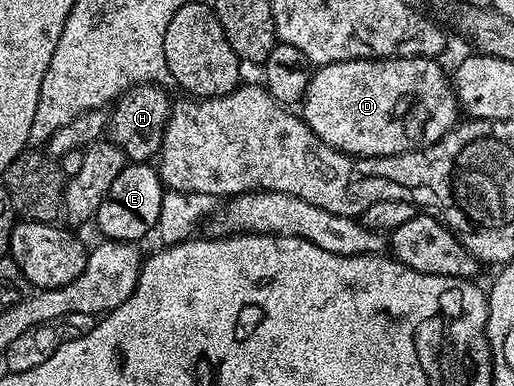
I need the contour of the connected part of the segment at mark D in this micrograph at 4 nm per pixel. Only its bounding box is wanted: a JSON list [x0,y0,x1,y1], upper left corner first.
[301,56,461,156]

